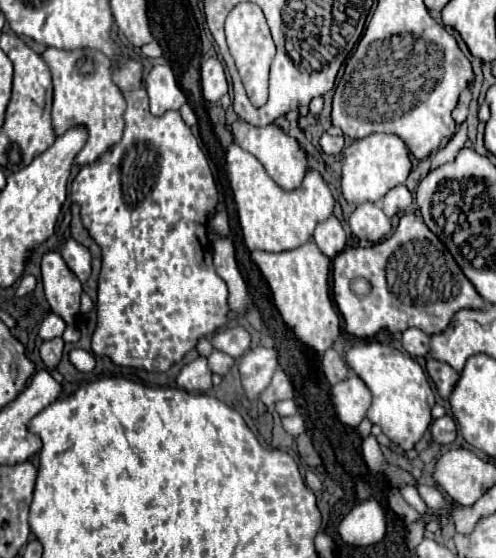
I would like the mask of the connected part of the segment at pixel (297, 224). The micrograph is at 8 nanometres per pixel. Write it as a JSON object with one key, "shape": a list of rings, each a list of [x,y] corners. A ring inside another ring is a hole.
{"shape":[[[233,143],[227,151],[227,173],[243,229],[243,239],[249,251],[261,249],[267,253],[281,253],[297,249],[311,241],[311,233],[317,223],[333,215],[335,199],[317,171],[307,171],[299,189],[283,191],[271,181],[263,165],[251,153]]]}

